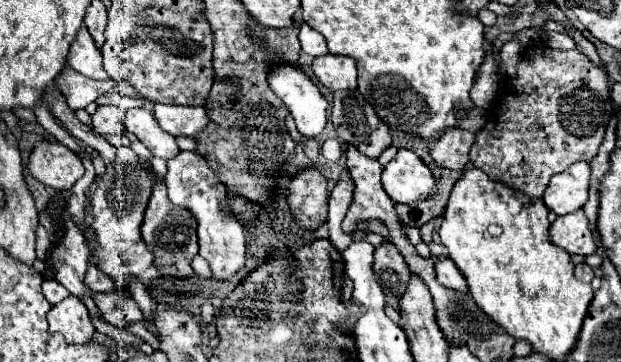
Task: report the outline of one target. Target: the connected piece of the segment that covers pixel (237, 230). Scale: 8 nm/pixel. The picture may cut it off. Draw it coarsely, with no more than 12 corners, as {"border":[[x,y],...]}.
{"border":[[193,151],[167,161],[169,199],[199,223],[199,255],[215,279],[245,263],[227,187]]}

